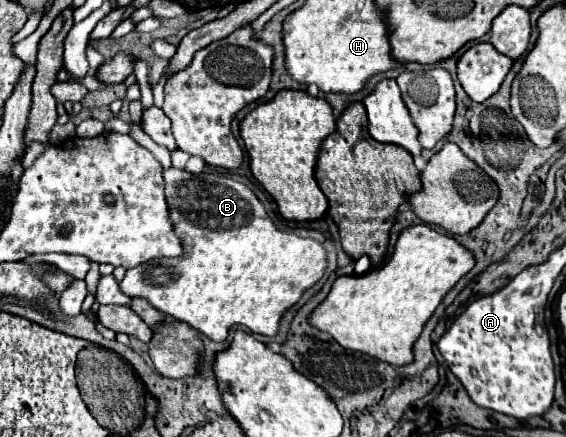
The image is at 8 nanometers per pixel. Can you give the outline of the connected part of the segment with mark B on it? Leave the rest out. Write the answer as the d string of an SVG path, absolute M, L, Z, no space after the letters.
M174 167L164 171L164 181L170 219L176 235L184 241L186 253L176 259L150 261L148 265L128 269L120 289L130 297L148 299L162 313L188 323L192 329L204 333L212 341L226 341L232 325L242 325L252 333L274 337L284 311L296 305L302 293L322 279L326 271L324 247L314 239L280 231L268 217L254 191L240 181L214 173L192 175Z

